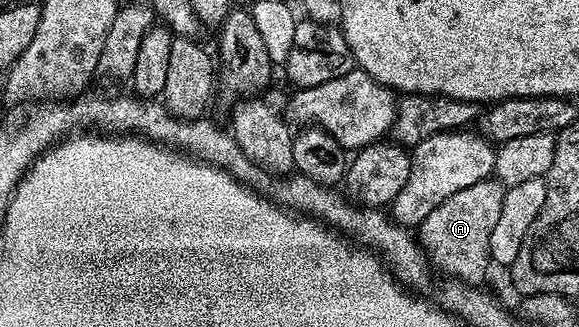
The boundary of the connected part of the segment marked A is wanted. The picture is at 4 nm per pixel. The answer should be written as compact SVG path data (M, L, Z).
M487 179L472 184L445 199L438 207L417 226L423 233L431 256L438 264L461 273L471 287L478 287L492 269L490 259L490 240L492 227L496 227L496 215L500 215L500 207L504 204L507 186L497 179Z

